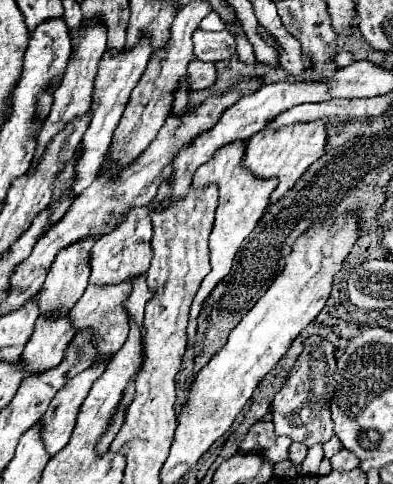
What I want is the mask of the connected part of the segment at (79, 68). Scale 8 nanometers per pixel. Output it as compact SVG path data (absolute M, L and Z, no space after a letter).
M93 17L87 23L81 23L79 27L75 27L71 31L73 53L71 53L71 59L67 63L63 81L55 89L55 103L51 107L51 115L45 119L45 123L43 123L39 135L37 135L37 149L35 149L35 155L33 155L33 161L31 161L31 167L29 167L27 175L33 175L35 173L37 161L43 157L49 141L59 131L63 131L73 119L83 117L87 113L87 103L91 103L91 83L95 79L95 67L99 63L99 55L103 55L103 51L105 51L105 43L107 43L107 27L105 27L105 23L99 17Z

